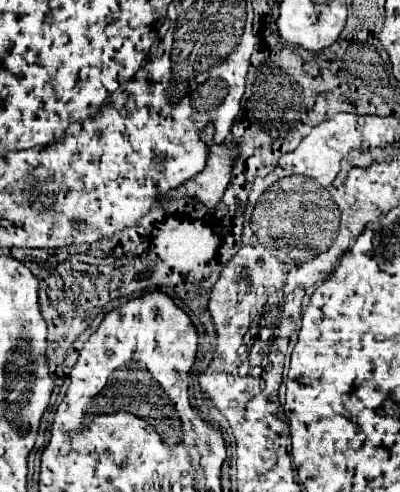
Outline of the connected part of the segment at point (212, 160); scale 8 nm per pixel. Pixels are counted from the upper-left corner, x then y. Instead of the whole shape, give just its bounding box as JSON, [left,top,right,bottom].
[159,124,239,208]

